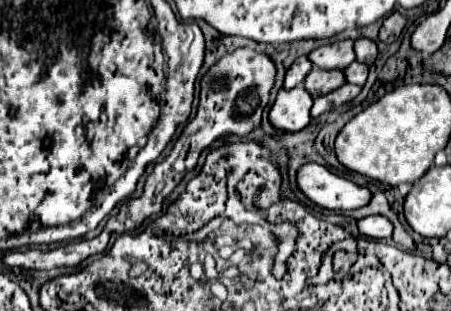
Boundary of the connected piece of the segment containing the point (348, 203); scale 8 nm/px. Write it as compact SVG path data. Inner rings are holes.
M308 163L298 169L298 187L316 205L332 211L360 209L372 199L370 189L334 175L318 163Z

